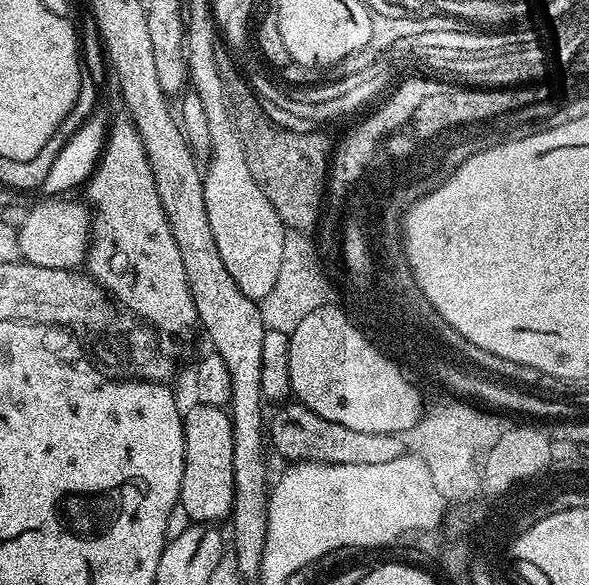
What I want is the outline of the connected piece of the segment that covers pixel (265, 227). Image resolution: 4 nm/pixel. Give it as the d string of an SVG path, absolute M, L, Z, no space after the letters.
M219 60L214 62L214 81L216 85L195 85L193 86L194 92L200 97L203 110L206 111L207 124L210 126L210 147L212 152L207 158L206 168L203 170L202 176L204 178L204 198L206 199L206 215L210 219L210 231L214 231L214 243L218 247L218 255L222 255L222 263L226 263L226 271L230 271L230 279L234 279L234 283L238 283L238 291L242 291L242 295L246 295L250 300L260 302L261 293L268 292L268 287L272 285L273 277L276 277L277 266L280 264L280 248L281 248L281 235L280 227L283 221L276 216L272 209L269 208L270 199L265 200L260 192L257 192L256 185L253 185L252 179L248 176L248 169L245 168L243 153L241 153L240 142L236 141L235 133L232 132L232 125L229 125L232 116L228 110L228 100L224 94L224 82L226 80L225 74L222 72L222 65Z

